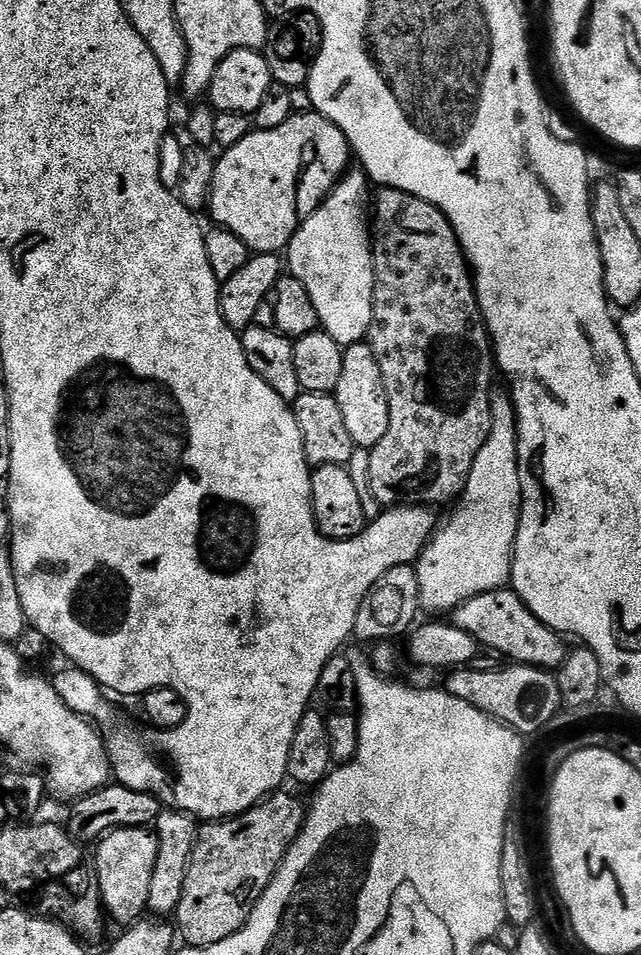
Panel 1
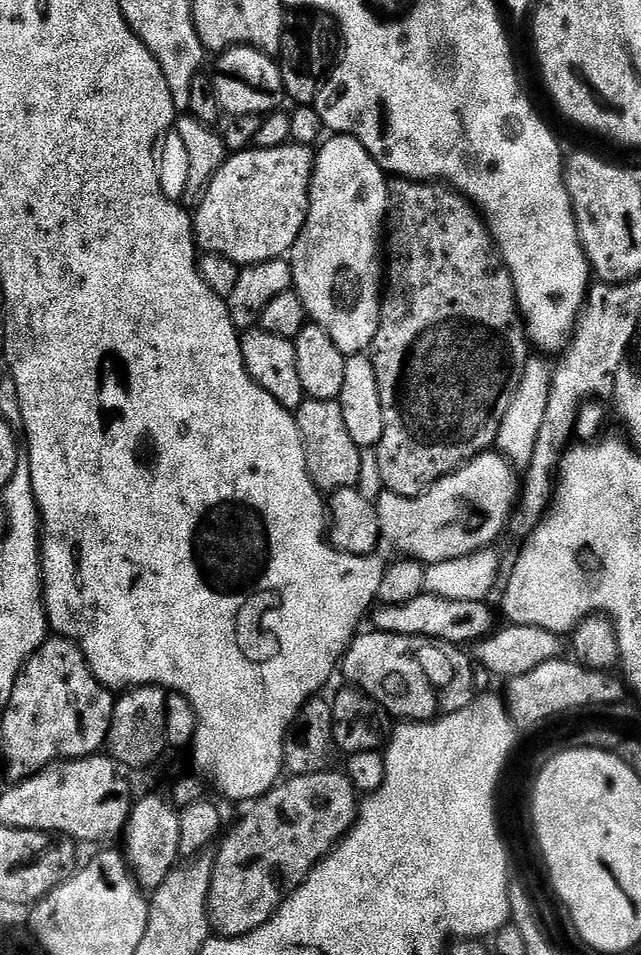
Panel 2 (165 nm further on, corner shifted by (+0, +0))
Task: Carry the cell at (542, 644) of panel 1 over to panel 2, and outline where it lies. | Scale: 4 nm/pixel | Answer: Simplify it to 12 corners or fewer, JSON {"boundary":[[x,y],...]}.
{"boundary":[[430,591],[380,606],[382,632],[453,646],[497,627],[484,600]]}

